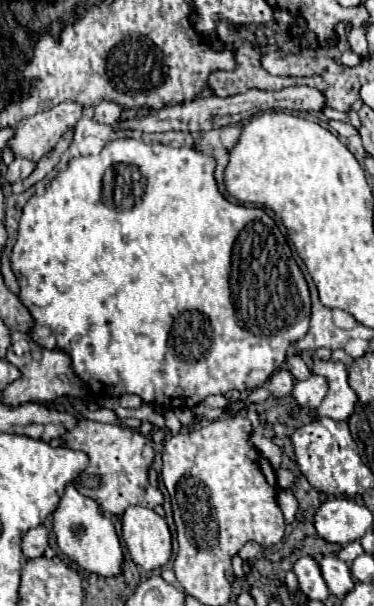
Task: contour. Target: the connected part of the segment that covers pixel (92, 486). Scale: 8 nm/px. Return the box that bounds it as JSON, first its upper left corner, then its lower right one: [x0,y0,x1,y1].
[62,419,164,517]

